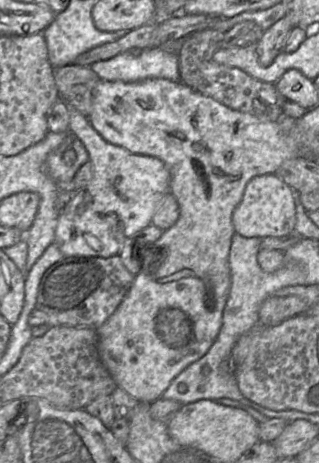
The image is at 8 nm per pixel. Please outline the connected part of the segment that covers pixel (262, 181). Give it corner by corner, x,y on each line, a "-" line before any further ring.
277,174
255,176
246,184
243,197
233,211
235,232
243,237
284,237
295,233
296,207
294,190

